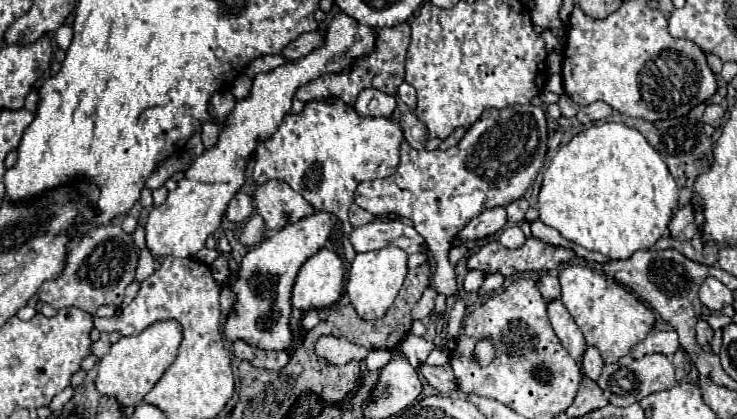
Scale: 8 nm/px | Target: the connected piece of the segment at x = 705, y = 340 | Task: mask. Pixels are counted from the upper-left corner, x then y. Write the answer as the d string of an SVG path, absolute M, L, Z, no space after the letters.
M699 321L697 323L697 343L701 347L705 347L705 345L709 345L711 339L713 339L713 329L705 321Z

